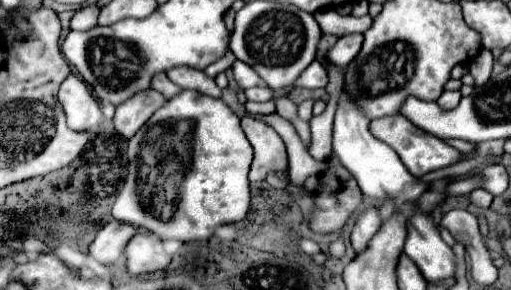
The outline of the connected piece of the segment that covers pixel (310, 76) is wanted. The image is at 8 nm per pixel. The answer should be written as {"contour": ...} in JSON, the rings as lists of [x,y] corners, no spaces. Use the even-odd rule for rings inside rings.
{"contour":[[[319,60],[311,62],[305,68],[305,72],[299,76],[295,86],[301,86],[301,88],[325,88],[327,86],[327,70],[325,70],[325,66]]]}

